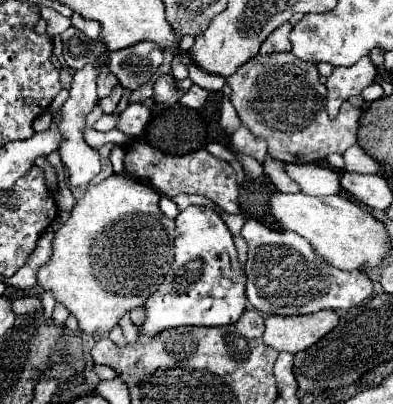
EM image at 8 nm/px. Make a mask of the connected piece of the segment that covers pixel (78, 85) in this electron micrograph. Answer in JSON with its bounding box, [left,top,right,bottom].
[59,47,117,185]

